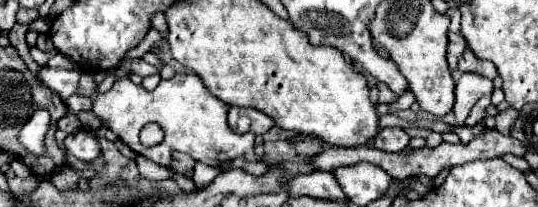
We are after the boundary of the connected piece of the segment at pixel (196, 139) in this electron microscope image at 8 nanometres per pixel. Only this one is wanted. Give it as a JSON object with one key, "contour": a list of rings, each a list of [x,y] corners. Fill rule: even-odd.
{"contour":[[[176,73],[172,79],[162,79],[154,91],[146,91],[142,85],[134,85],[128,77],[118,79],[110,91],[96,95],[92,109],[132,151],[164,167],[170,167],[170,151],[188,153],[196,161],[216,167],[240,155],[250,161],[256,161],[252,147],[256,135],[234,133],[226,121],[228,105],[222,103],[218,97],[210,95],[202,79],[194,73]],[[150,121],[156,121],[164,129],[164,141],[154,147],[144,147],[138,135],[140,129]]]}

